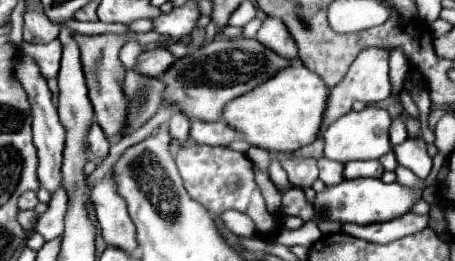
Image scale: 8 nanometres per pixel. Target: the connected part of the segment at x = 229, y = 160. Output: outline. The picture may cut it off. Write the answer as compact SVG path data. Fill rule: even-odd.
M187 144L175 154L175 162L179 166L179 172L185 182L185 190L193 200L199 204L207 206L207 210L213 216L221 216L225 210L239 210L251 216L255 222L257 232L261 234L273 234L279 226L277 218L271 216L265 208L263 196L259 186L255 184L255 174L253 174L253 164L251 160L235 152L231 148L221 148L221 146L199 146L199 144Z

